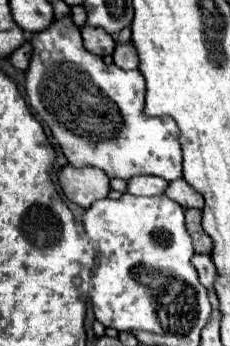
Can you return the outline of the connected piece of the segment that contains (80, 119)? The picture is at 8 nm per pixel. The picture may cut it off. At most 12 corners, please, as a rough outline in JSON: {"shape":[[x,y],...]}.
{"shape":[[72,18],[32,36],[32,110],[68,162],[182,176],[146,82],[90,54]]}

